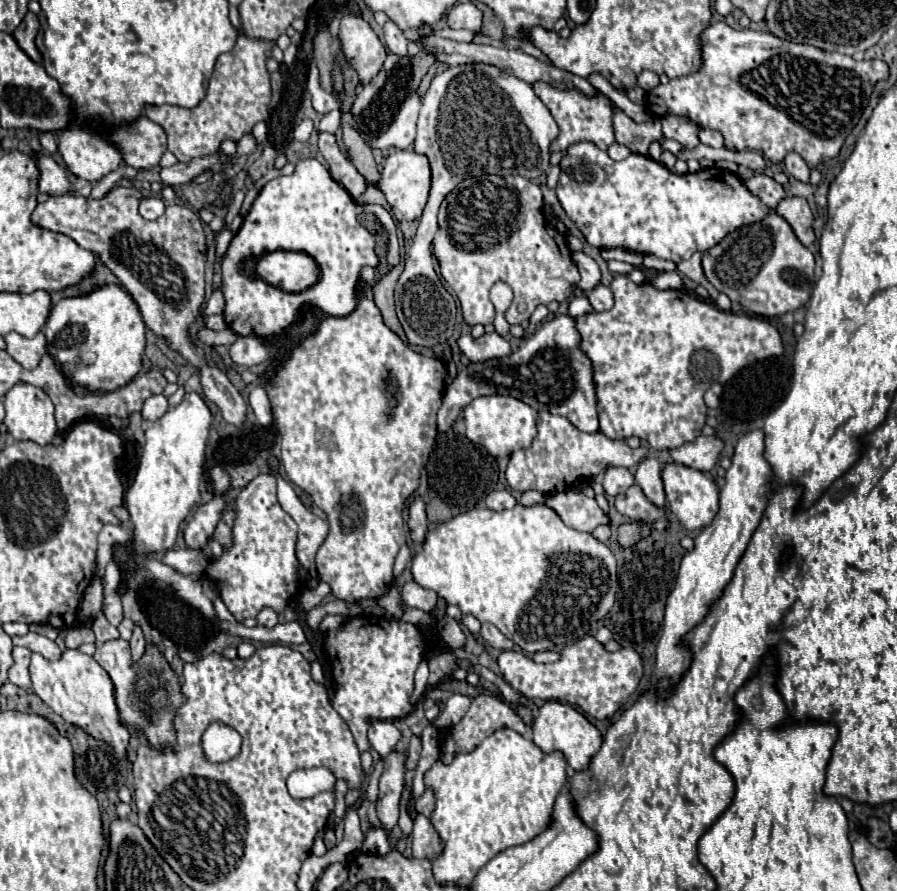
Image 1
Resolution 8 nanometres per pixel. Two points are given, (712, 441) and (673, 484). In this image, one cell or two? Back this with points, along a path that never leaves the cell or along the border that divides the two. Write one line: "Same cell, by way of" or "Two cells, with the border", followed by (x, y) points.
Two cells, with the border (670, 461), (676, 464), (683, 464), (684, 466), (689, 466), (690, 468), (694, 468), (694, 470), (699, 470), (700, 472), (710, 473)

